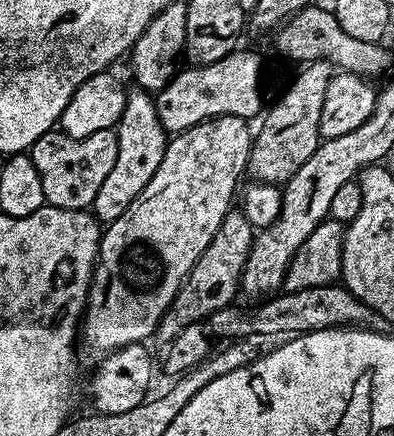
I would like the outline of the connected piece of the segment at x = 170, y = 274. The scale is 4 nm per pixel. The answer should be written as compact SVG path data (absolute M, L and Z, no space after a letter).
M224 114L218 118L209 118L206 122L201 122L198 126L192 126L189 130L183 131L182 134L170 137L165 147L163 164L159 164L159 168L155 172L155 176L151 176L147 188L143 188L143 192L139 192L137 199L130 204L127 212L123 212L123 216L119 216L119 220L110 222L104 227L101 236L101 247L97 253L97 264L93 268L93 280L89 288L89 301L85 303L85 313L79 327L79 334L83 342L86 342L97 353L97 356L104 356L114 350L118 350L120 346L130 346L132 342L144 343L146 340L149 340L145 338L150 337L152 339L154 337L157 325L160 323L162 316L168 312L172 301L175 300L176 294L179 293L181 286L184 284L185 278L191 272L192 266L203 255L204 249L211 244L216 230L234 205L235 195L238 193L237 181L240 180L241 173L243 175L246 173L249 165L250 150L253 147L254 135L251 133L251 130L249 132L249 126L250 123L246 119Z

